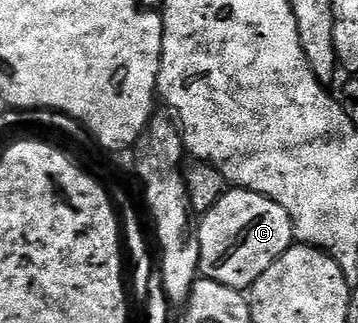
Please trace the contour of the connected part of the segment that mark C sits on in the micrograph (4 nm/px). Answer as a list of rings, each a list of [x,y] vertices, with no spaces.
[[[239,188],[225,189],[224,195],[206,212],[198,222],[198,233],[200,236],[200,274],[203,277],[214,280],[218,284],[226,284],[226,288],[234,288],[241,292],[251,291],[252,286],[294,244],[292,232],[292,221],[282,208],[274,200],[262,196],[253,190],[242,190]]]

